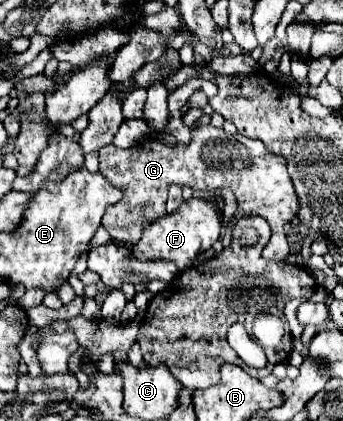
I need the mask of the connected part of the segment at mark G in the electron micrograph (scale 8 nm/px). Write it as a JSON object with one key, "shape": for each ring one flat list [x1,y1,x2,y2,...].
{"shape":[[194,126,192,130,192,144,184,146,178,142,178,146,170,148,162,142,156,142,152,138,146,138,148,142,140,142,132,148,116,148,112,144,104,146,100,150,100,174,104,174,104,178,122,190,122,200,108,206,106,214,102,218,102,226,106,228,106,232,116,240,116,242,138,242,140,232,154,222,156,218,162,218,164,206,166,206,166,196,168,196,168,186,170,184,180,184,180,186,190,186,192,190,218,190,218,188,228,188,234,192,238,208,234,212,234,216,228,222,228,240,232,240,234,234,234,226,238,224,240,218,250,218,250,216,260,216,264,218,271,228,271,237,266,247,262,250,262,255,269,259,284,260,290,254,289,243,284,232,284,224,294,218,296,210,298,210,298,196,294,194,294,186,287,170,287,164,282,156,270,154,266,150,266,146,260,140,254,138,244,138,242,134,228,134,222,128,214,128,214,126]]}

